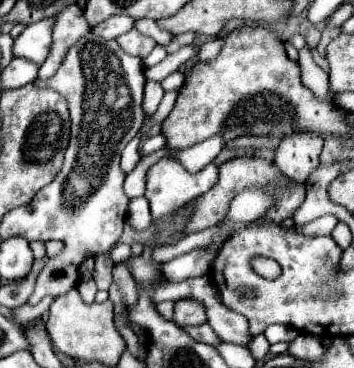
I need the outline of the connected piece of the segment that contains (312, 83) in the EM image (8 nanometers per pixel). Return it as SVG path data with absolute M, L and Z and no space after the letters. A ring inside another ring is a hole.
M304 47L300 51L300 57L298 57L298 63L302 67L302 83L306 87L312 87L314 93L318 97L326 95L328 93L328 73L324 73L312 59L310 55L310 47Z

